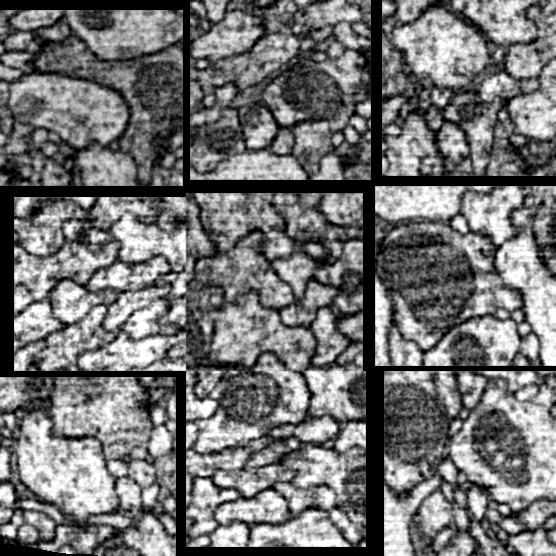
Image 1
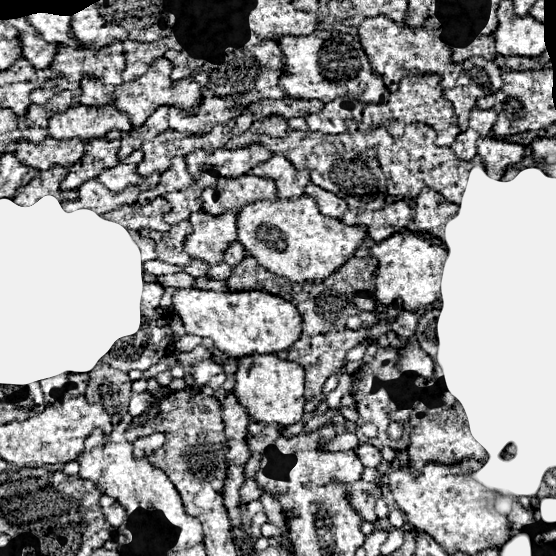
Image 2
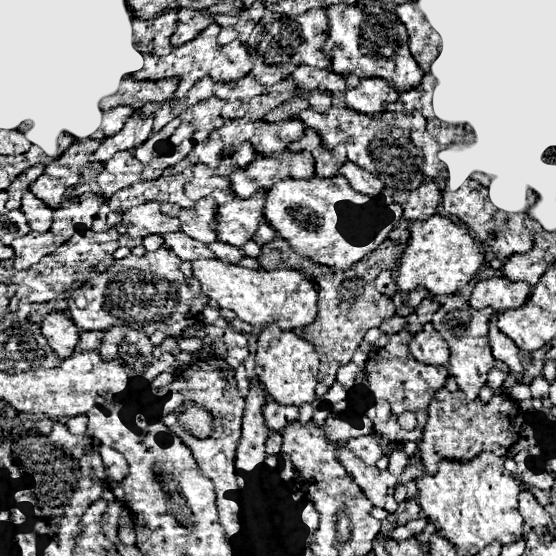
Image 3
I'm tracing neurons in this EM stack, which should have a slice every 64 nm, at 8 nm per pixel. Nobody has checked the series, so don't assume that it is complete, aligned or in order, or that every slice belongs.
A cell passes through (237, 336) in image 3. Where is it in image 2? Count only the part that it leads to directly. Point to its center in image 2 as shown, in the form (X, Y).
(204, 371)

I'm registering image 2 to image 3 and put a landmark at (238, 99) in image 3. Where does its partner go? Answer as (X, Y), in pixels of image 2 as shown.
(201, 133)

